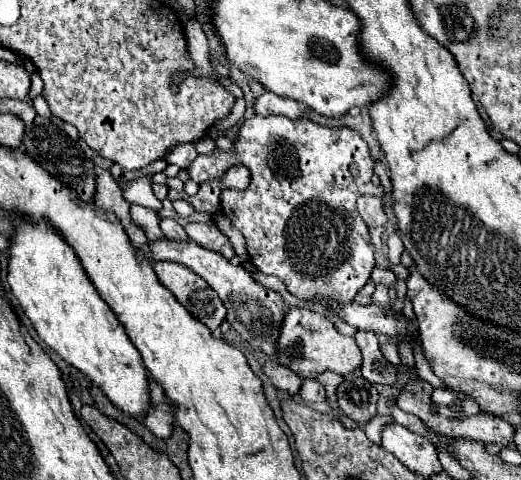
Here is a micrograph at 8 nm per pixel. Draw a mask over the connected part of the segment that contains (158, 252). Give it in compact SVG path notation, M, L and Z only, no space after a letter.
M162 239L156 243L150 243L150 251L152 251L154 261L182 263L188 269L192 269L194 273L198 273L204 281L208 281L210 287L220 295L220 299L224 301L224 305L228 309L226 321L240 333L240 337L244 341L248 341L250 347L262 349L262 353L266 353L266 355L276 353L276 339L280 335L280 323L284 321L284 301L282 301L280 293L272 291L272 299L270 299L270 289L256 283L242 265L232 265L220 253L212 253L194 241Z

